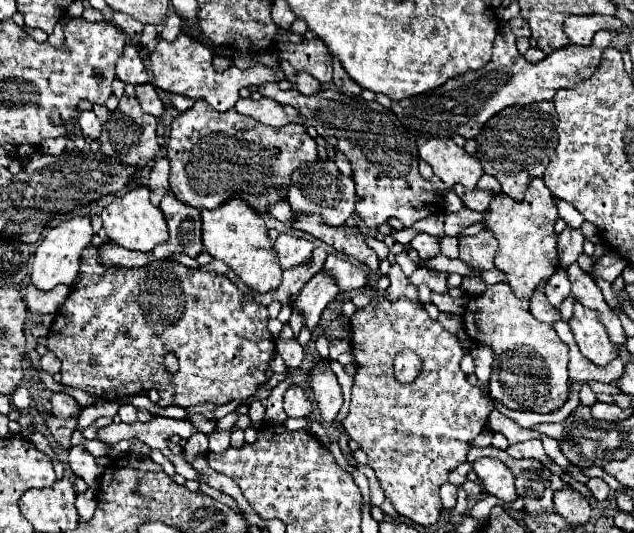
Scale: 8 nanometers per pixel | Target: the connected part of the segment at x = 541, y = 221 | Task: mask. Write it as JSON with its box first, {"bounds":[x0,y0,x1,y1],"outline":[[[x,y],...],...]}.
{"bounds":[485,178,559,300],"outline":[[[535,178],[529,184],[523,202],[515,202],[507,194],[499,194],[489,204],[489,214],[485,218],[485,224],[499,242],[495,266],[507,274],[507,282],[511,284],[515,296],[519,298],[529,300],[533,292],[539,286],[543,286],[543,282],[551,278],[551,274],[559,266],[557,234],[553,230],[555,218],[559,218],[557,206],[553,202],[549,188],[541,178]]]}

